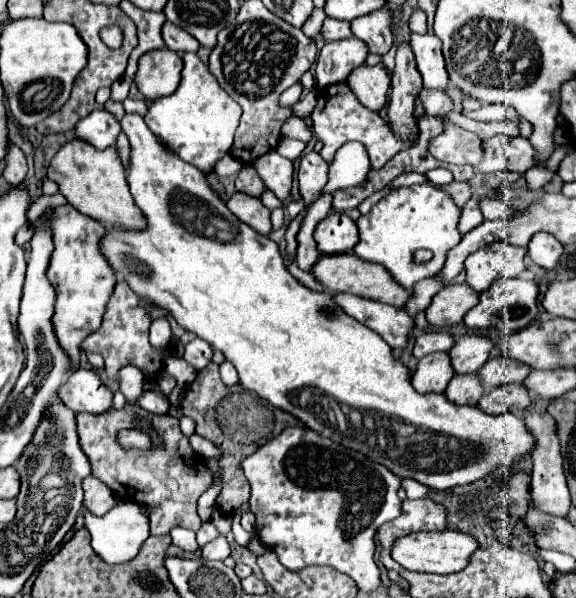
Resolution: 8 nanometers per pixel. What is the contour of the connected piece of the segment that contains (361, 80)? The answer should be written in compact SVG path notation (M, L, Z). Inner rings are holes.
M378 63L374 67L362 65L362 67L354 69L348 75L346 83L352 89L352 93L356 95L356 99L372 111L380 111L388 101L390 71L382 63Z

